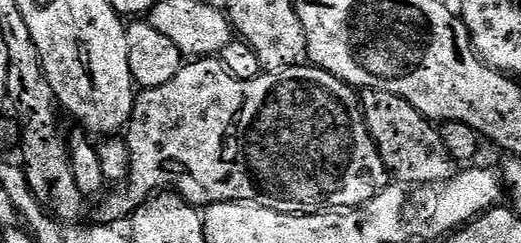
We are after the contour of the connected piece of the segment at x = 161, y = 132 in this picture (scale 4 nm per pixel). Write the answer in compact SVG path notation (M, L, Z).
M198 58L183 63L172 82L137 93L128 125L130 179L126 192L107 195L101 201L101 223L114 226L117 220L125 221L155 190L169 189L195 206L251 200L277 212L301 216L361 208L391 183L392 177L370 137L359 93L343 80L313 66L241 80L220 61Z

